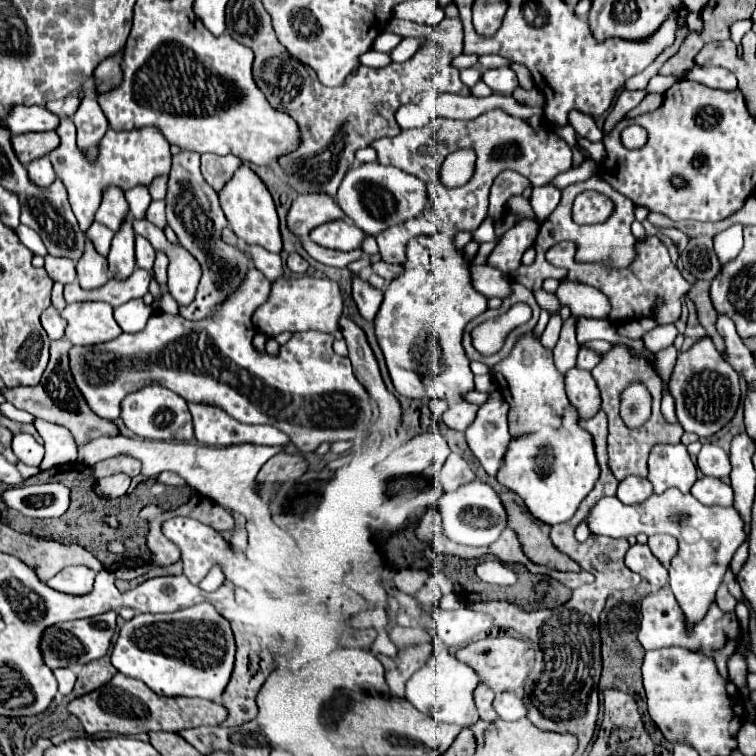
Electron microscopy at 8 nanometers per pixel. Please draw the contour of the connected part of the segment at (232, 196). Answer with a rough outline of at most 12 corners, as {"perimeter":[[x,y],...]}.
{"perimeter":[[243,164],[219,196],[247,244],[283,247],[275,202]]}

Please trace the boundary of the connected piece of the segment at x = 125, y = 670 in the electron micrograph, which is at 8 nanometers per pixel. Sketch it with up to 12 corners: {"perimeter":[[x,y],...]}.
{"perimeter":[[211,606],[137,614],[111,652],[159,696],[219,702],[235,640]]}

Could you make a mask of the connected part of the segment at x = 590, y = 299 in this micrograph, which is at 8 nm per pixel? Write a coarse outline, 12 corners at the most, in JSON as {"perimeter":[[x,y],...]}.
{"perimeter":[[561,280],[557,298],[571,312],[607,320],[609,298],[589,284]]}

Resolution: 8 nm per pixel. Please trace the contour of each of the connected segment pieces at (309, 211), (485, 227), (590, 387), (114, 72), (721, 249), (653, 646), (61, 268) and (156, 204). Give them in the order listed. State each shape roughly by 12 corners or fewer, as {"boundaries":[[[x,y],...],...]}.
{"boundaries":[[[301,194],[287,226],[297,236],[347,218],[333,196]],[[491,216],[473,232],[473,240],[495,240]],[[591,372],[565,374],[567,398],[581,418],[601,410],[601,392]],[[123,50],[93,72],[93,90],[109,92],[123,82]],[[743,224],[719,232],[713,242],[722,268],[743,248]],[[671,588],[643,598],[645,650],[681,646],[727,660],[741,642],[735,612],[715,602],[687,626]],[[45,256],[47,274],[61,284],[75,280],[75,262]],[[165,200],[151,202],[147,220],[165,228]]]}

